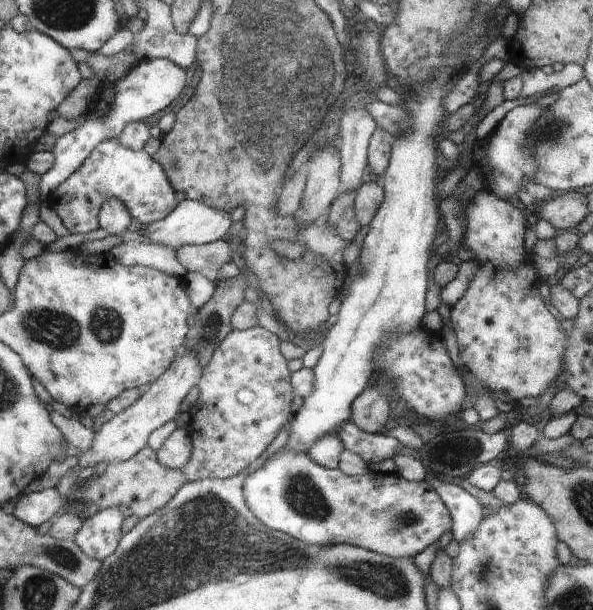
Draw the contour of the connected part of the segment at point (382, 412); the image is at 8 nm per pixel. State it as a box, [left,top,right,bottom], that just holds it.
[351,385,391,434]

